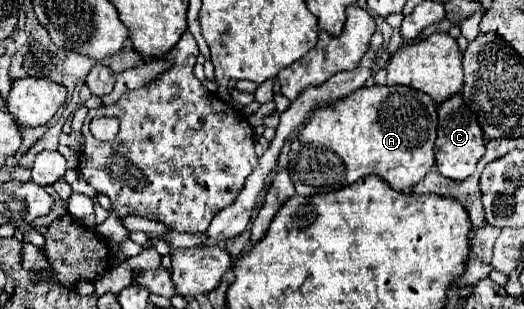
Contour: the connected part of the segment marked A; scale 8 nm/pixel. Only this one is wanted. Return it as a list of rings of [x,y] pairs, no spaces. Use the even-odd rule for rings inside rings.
[[[370,86],[370,88],[360,88],[360,90],[356,90],[356,94],[350,94],[348,98],[342,98],[340,102],[332,102],[328,106],[316,108],[312,112],[312,116],[308,118],[308,122],[304,124],[304,128],[298,132],[298,138],[296,138],[296,142],[292,142],[292,150],[288,154],[288,170],[290,170],[290,178],[292,178],[294,186],[296,186],[296,194],[300,194],[300,196],[314,196],[318,192],[334,192],[334,190],[340,190],[344,186],[354,184],[356,180],[360,180],[364,176],[370,176],[370,174],[382,178],[392,190],[408,194],[412,190],[412,186],[416,186],[436,164],[434,162],[436,126],[438,126],[438,114],[436,114],[436,104],[432,102],[432,98],[412,90],[408,86]]]

